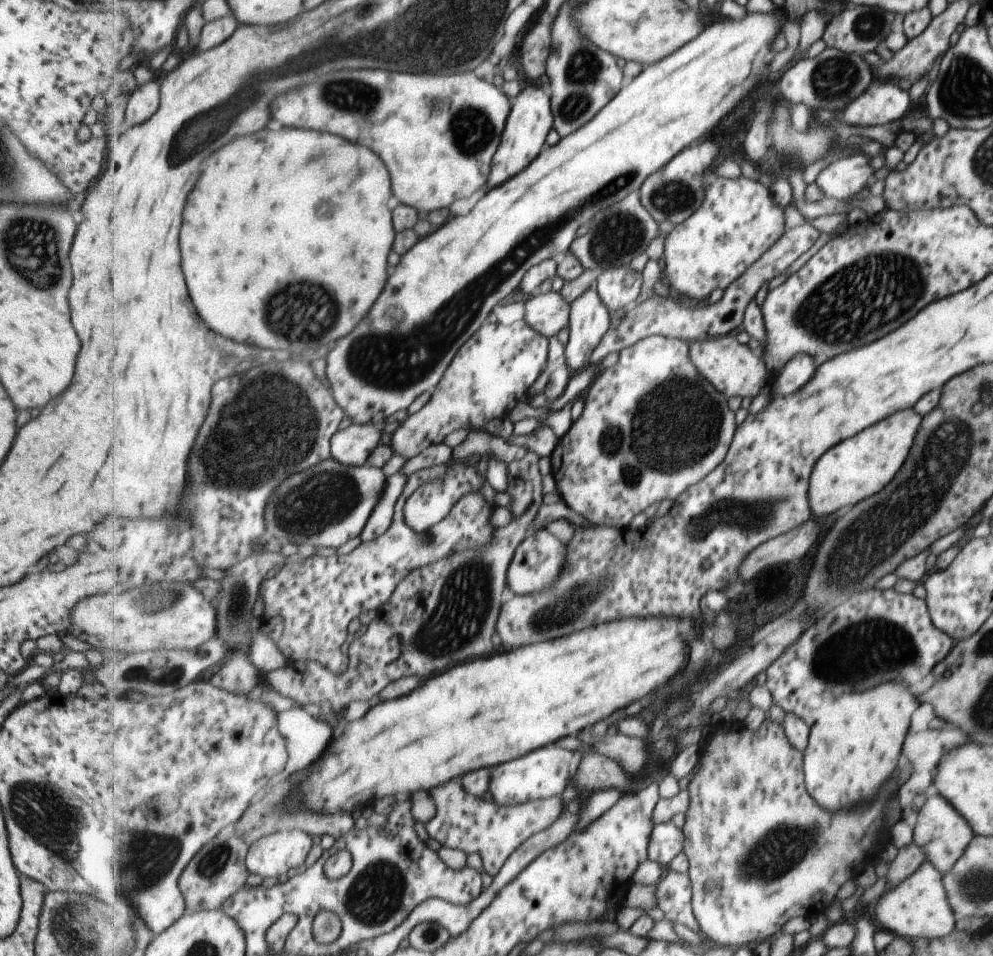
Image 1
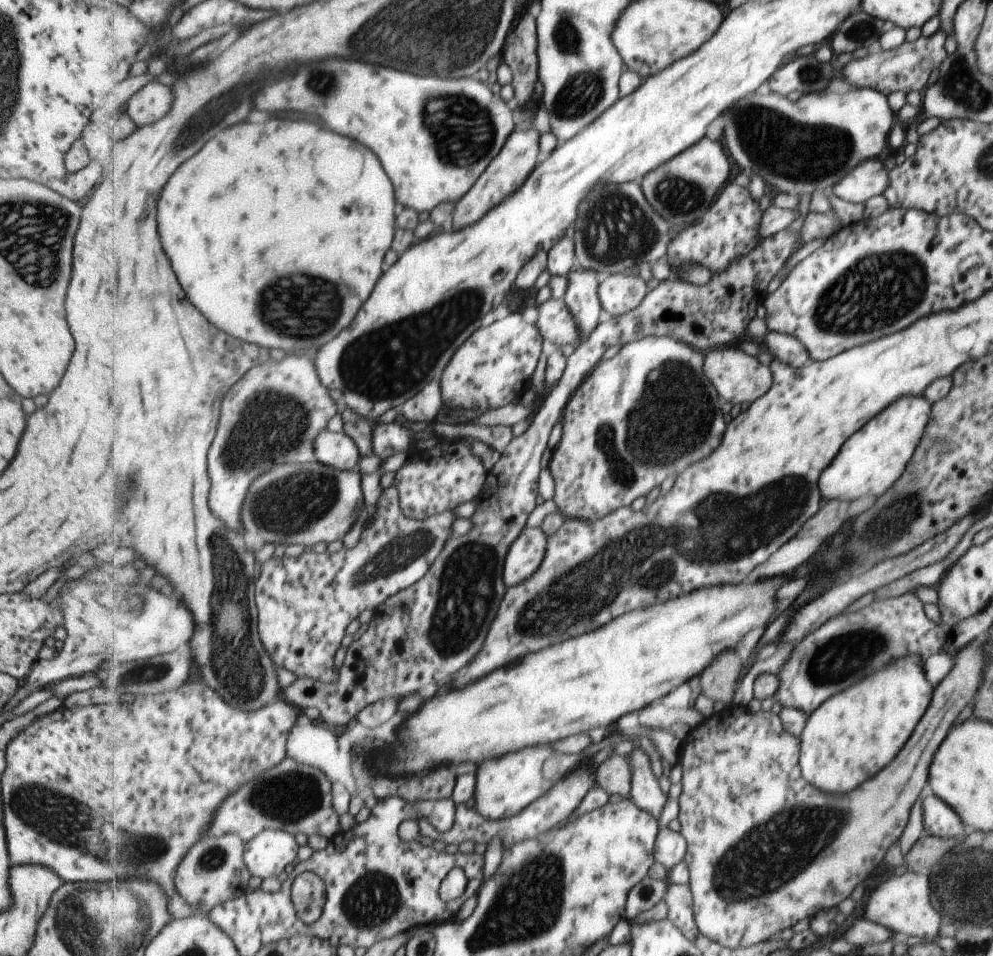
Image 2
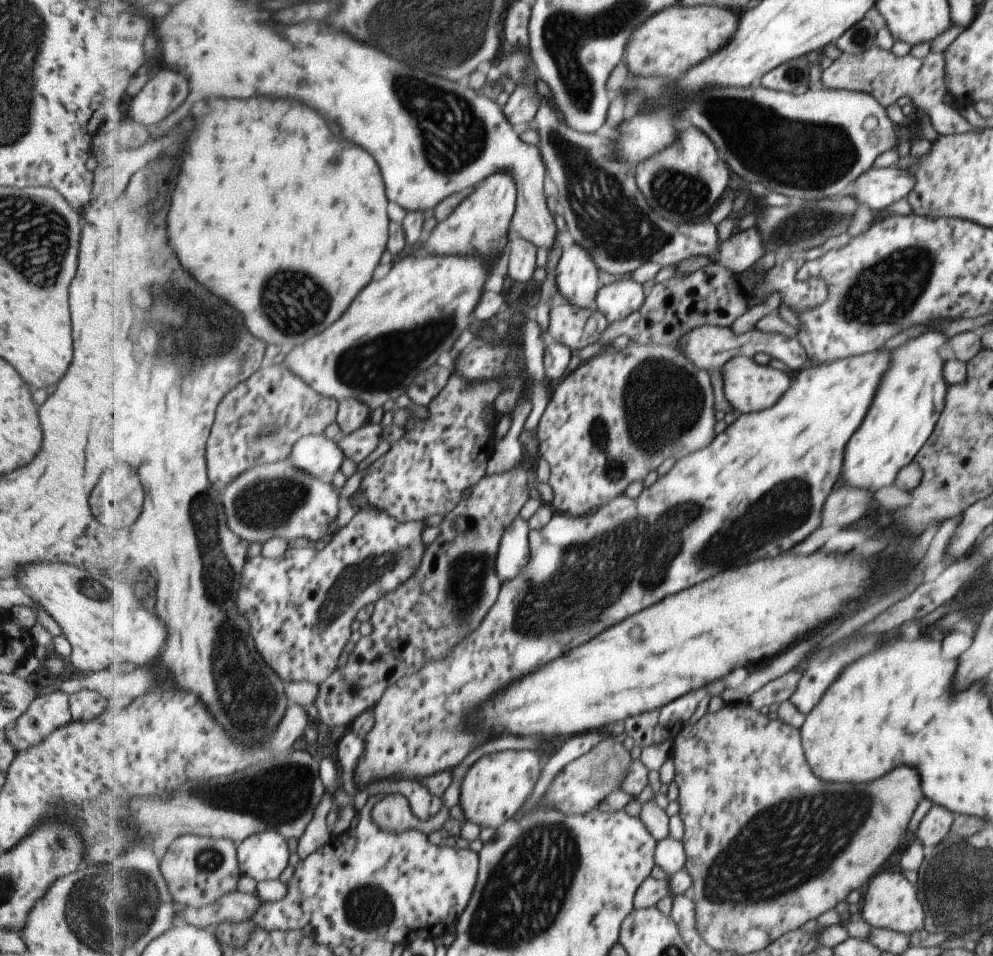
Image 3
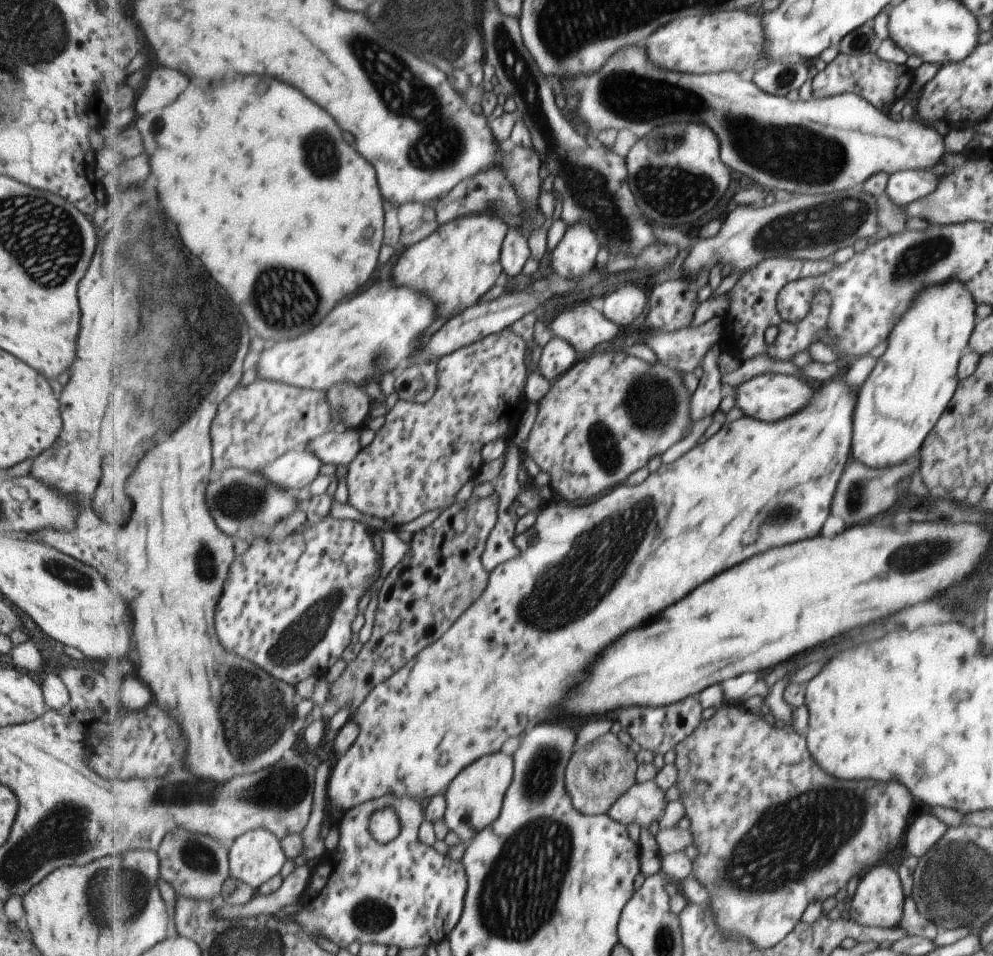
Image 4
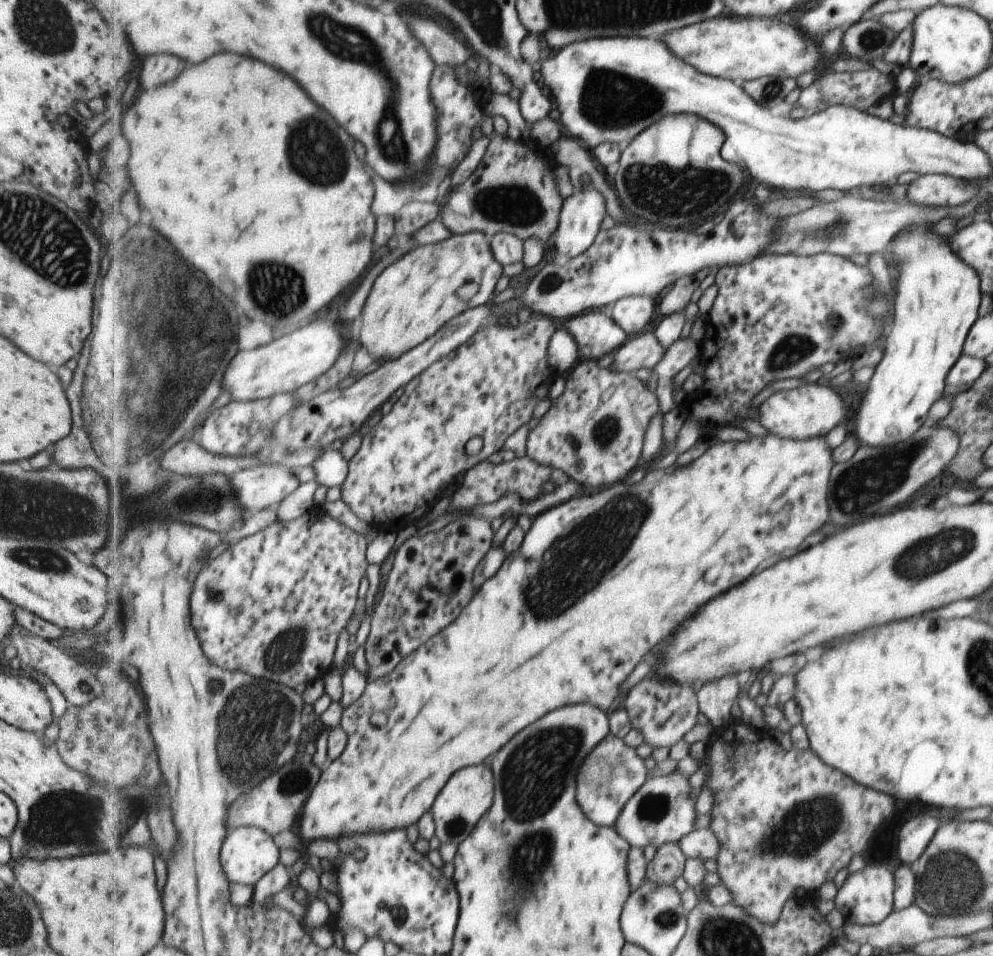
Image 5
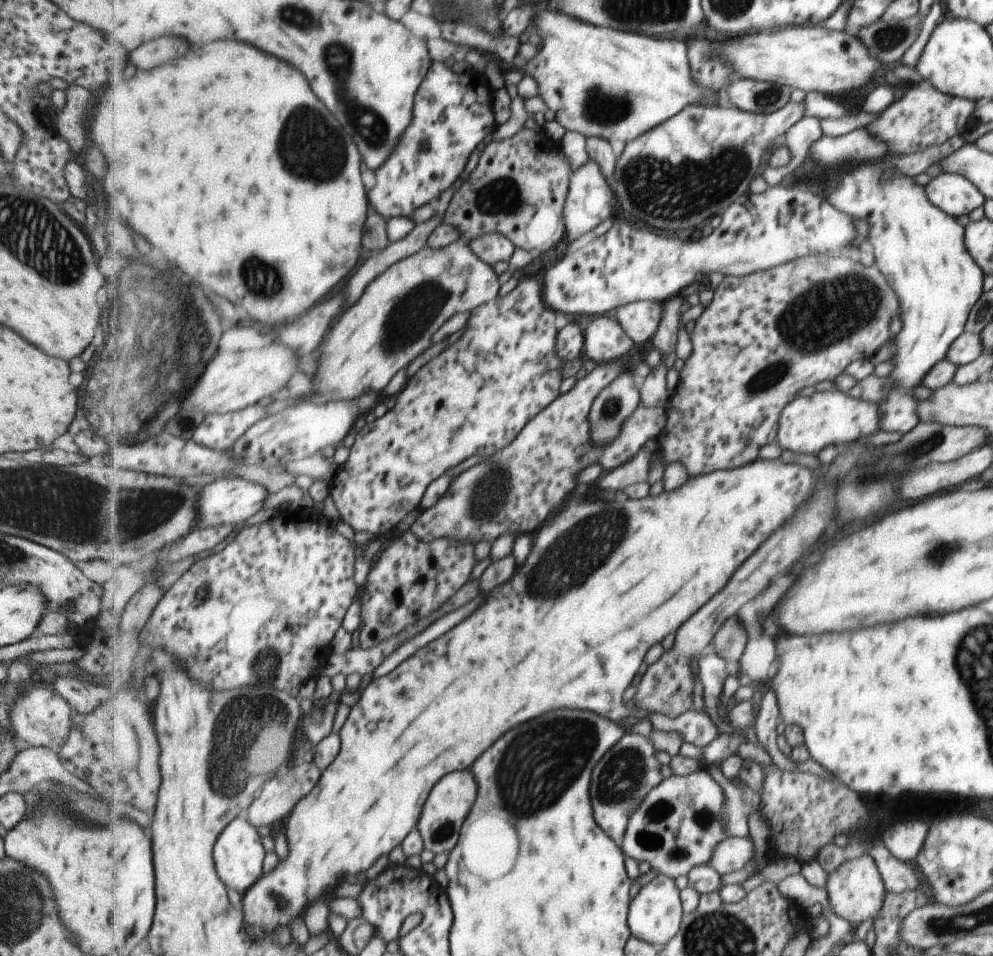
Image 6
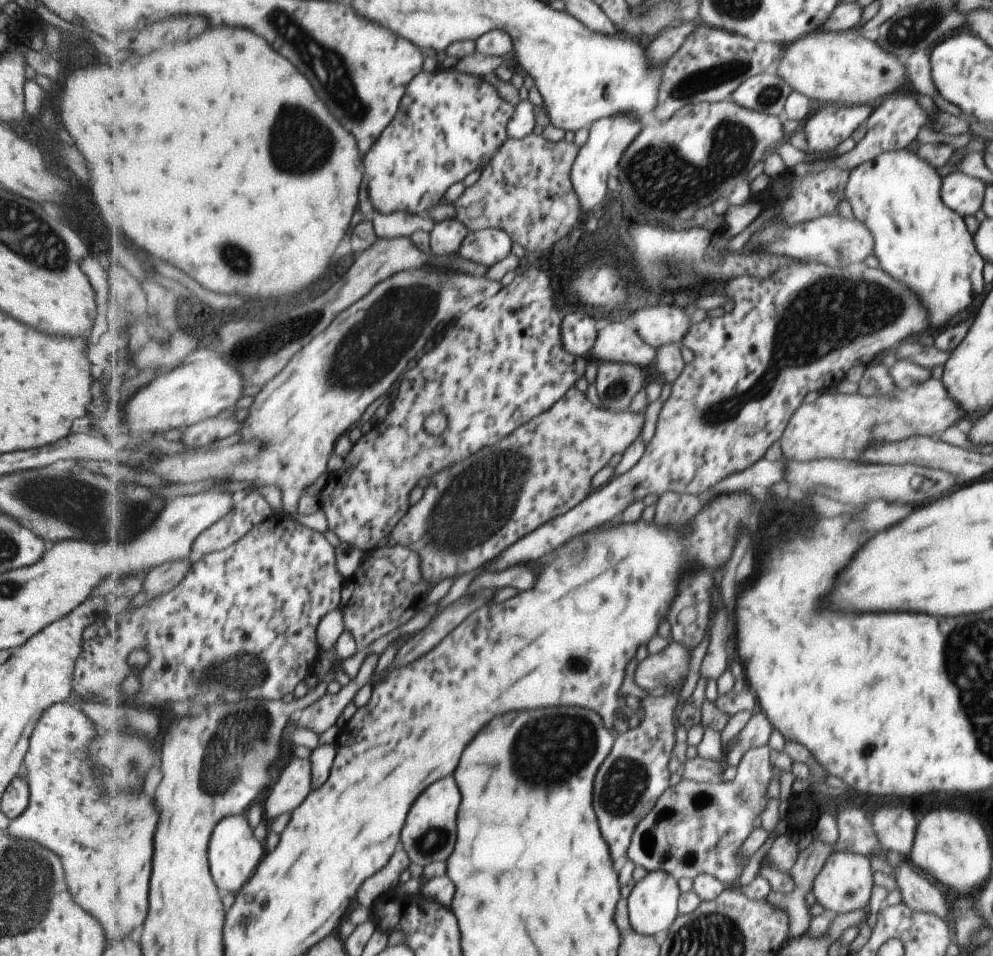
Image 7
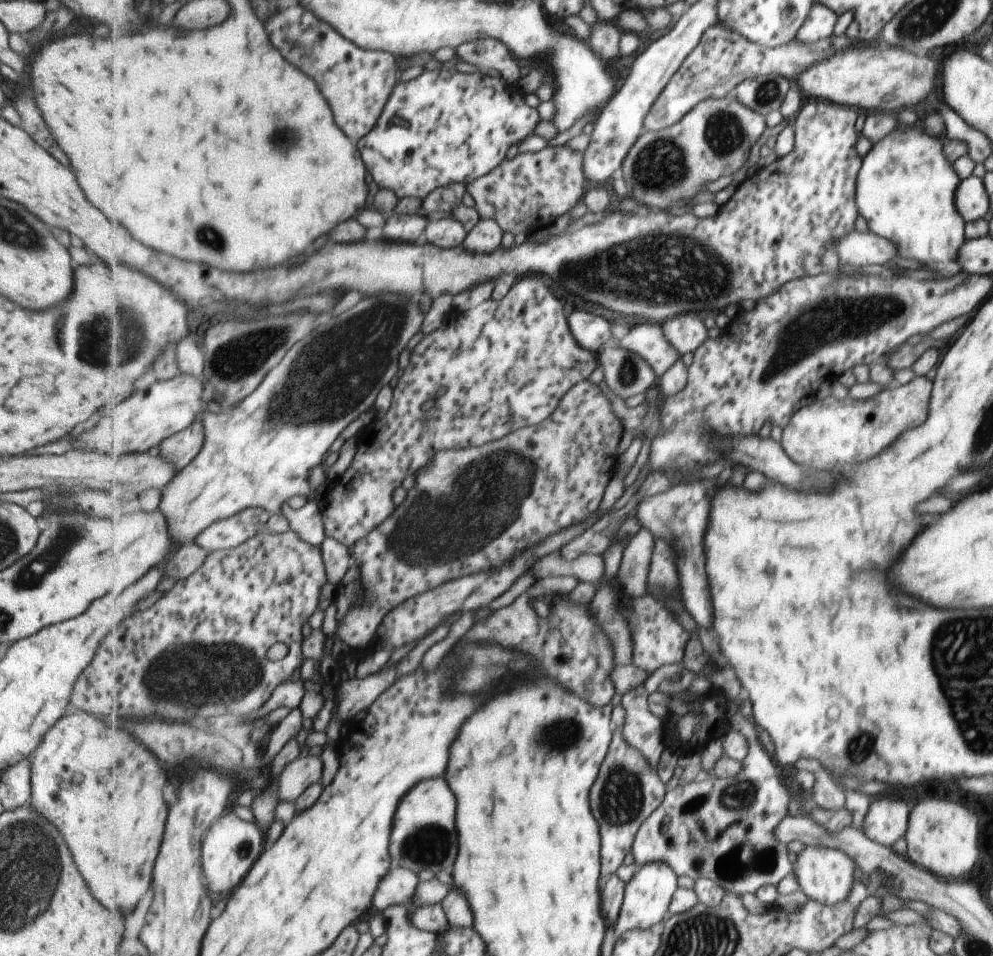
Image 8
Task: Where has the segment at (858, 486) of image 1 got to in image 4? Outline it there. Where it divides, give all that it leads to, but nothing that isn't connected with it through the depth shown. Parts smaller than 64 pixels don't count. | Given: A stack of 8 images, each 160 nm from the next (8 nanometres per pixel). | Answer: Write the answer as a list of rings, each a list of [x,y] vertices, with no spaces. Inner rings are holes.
[[[945,281],[929,290],[921,290],[921,298],[913,302],[913,310],[909,310],[901,322],[896,322],[886,338],[885,351],[875,359],[871,372],[856,392],[852,422],[852,453],[856,461],[869,468],[879,468],[899,464],[919,450],[959,384],[956,368],[973,328],[973,308],[975,302],[965,285],[959,281]]]

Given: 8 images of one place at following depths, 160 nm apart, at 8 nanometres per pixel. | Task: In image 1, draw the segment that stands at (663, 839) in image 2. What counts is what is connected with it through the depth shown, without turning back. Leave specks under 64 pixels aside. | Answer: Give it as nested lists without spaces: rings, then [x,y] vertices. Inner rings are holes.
[[[661,823],[656,825],[652,832],[652,840],[648,853],[652,861],[670,866],[670,864],[684,852],[686,836],[683,828],[677,828],[675,824]]]

